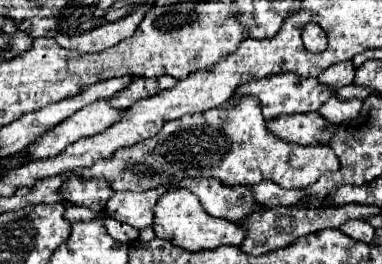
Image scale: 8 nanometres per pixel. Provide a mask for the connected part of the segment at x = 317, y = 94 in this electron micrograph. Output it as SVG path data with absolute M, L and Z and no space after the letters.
M281 73L281 75L273 75L267 79L259 79L259 81L251 81L245 83L243 87L239 87L233 95L233 101L239 101L241 97L253 95L259 99L261 109L263 109L263 117L265 119L275 119L279 115L295 115L295 113L309 113L309 111L317 111L331 95L333 95L333 87L321 85L317 79L305 79L299 77L295 73Z

